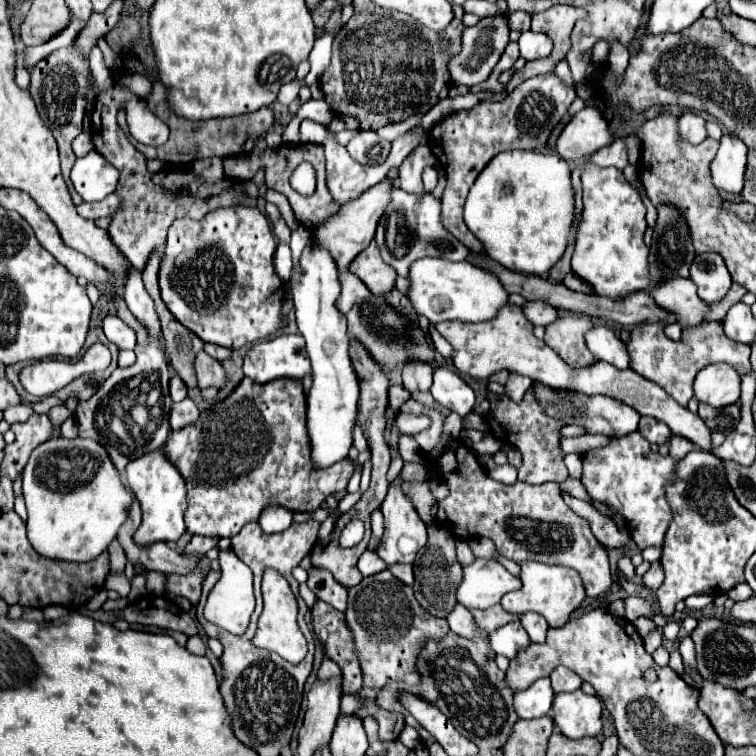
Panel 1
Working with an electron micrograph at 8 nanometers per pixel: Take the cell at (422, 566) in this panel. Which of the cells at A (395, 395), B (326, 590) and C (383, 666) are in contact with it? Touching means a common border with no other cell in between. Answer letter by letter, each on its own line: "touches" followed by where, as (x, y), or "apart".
A: apart
B: apart
C: touches (424, 607)

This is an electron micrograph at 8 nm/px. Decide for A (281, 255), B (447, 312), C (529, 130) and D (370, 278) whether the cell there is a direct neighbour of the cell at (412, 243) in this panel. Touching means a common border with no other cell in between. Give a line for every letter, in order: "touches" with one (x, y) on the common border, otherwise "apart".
A: apart
B: touches (432, 257)
C: touches (448, 229)
D: touches (383, 259)

